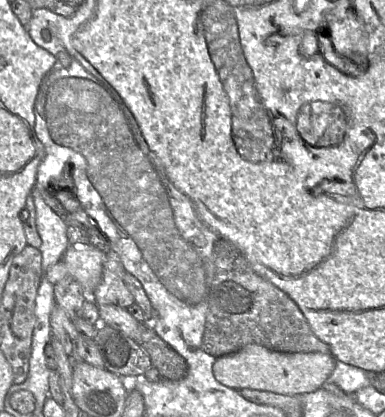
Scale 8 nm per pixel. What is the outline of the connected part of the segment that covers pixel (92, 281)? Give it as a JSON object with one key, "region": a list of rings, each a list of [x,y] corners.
{"region":[[[70,245],[62,258],[45,271],[45,277],[53,284],[57,284],[66,276],[72,276],[83,288],[86,299],[93,297],[94,291],[99,285],[104,268],[107,251],[99,250],[94,246]]]}

